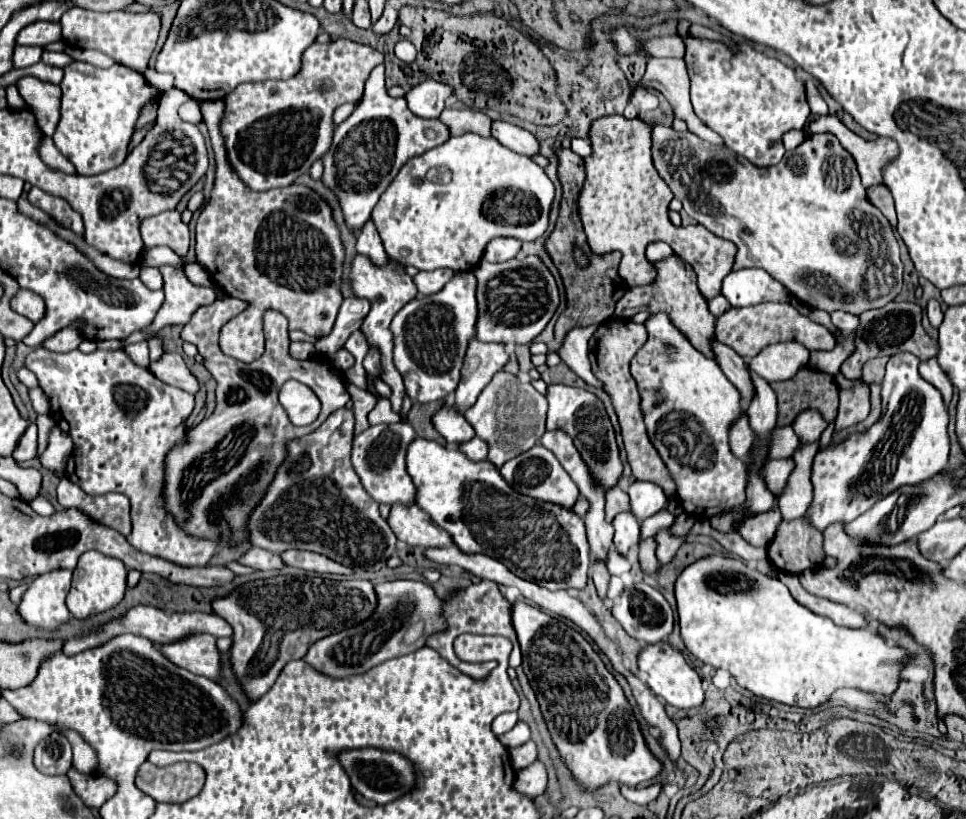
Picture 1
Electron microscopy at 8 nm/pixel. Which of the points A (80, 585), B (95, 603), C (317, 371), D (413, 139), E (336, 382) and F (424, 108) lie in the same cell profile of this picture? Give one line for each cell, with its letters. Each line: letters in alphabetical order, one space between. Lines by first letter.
A B
C E
D
F

